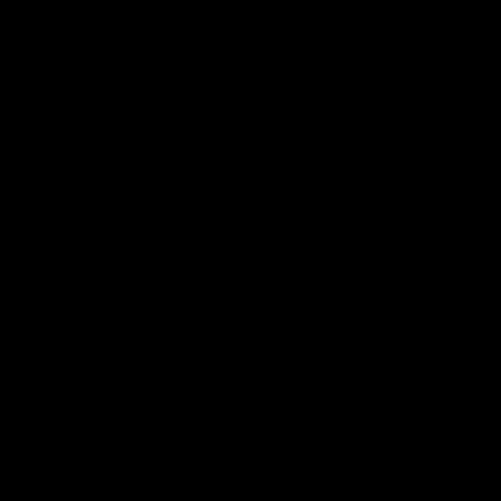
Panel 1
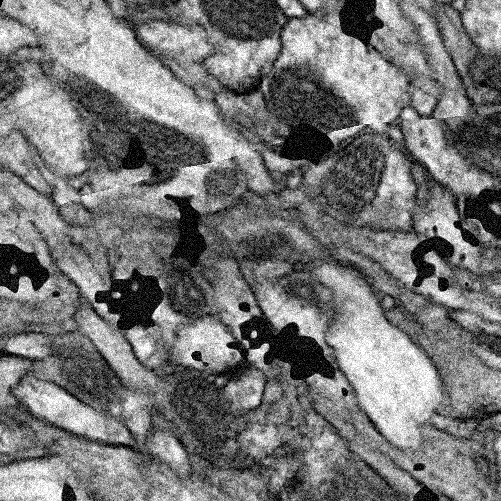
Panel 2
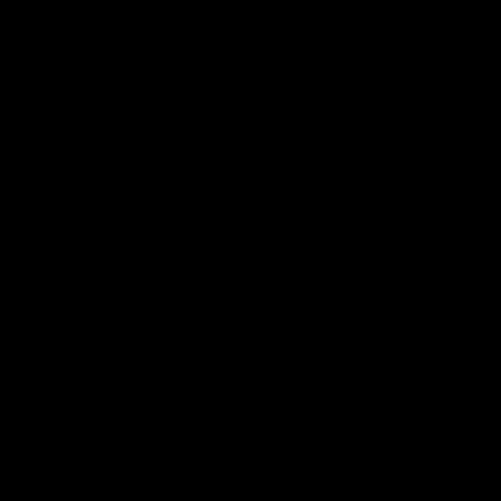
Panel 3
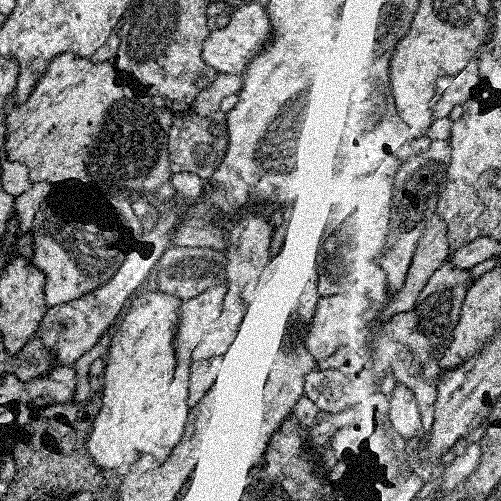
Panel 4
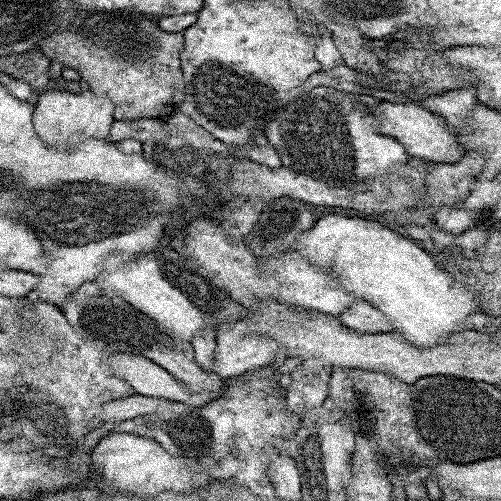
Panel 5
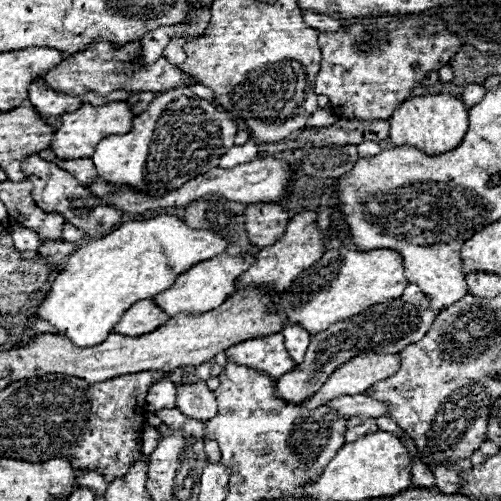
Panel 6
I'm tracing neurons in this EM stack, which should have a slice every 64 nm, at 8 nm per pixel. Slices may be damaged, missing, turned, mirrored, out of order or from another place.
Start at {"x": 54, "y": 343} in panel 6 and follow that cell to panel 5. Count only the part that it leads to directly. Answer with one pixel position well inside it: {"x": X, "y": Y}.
{"x": 473, "y": 355}

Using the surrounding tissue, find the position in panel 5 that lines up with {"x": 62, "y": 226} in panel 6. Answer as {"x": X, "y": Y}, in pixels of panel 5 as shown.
{"x": 438, "y": 226}

